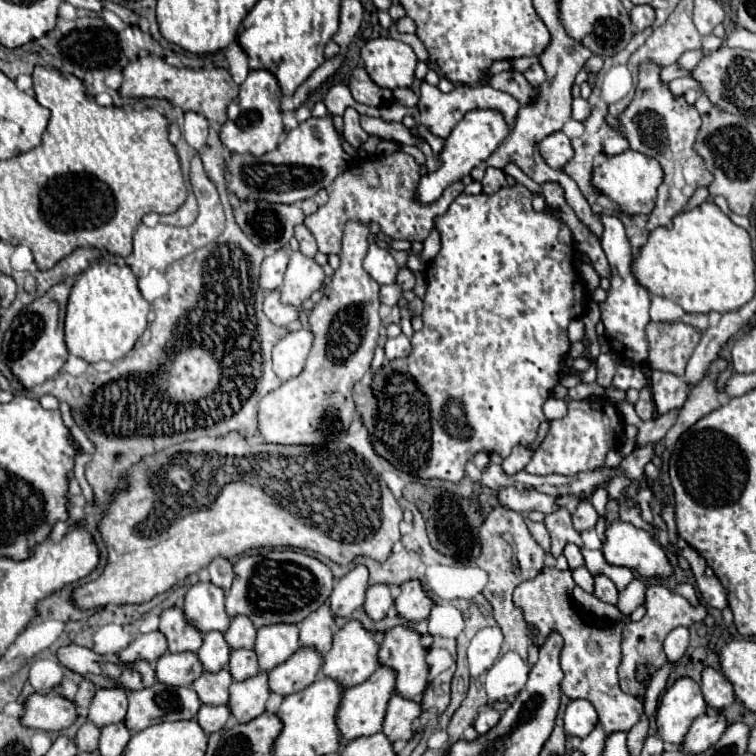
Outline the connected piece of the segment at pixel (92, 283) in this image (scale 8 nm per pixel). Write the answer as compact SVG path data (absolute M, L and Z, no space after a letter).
M108 261L90 263L86 271L76 277L68 297L64 322L64 339L68 351L88 363L118 361L128 355L138 337L148 327L150 303L140 295L138 283L130 267Z

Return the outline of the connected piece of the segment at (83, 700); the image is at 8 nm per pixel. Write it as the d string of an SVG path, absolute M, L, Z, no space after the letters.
M82 679L80 687L78 687L78 693L74 697L74 703L78 707L88 707L90 701L92 701L92 697L94 697L94 693L96 693L96 685L90 683L90 681L86 681L86 679Z

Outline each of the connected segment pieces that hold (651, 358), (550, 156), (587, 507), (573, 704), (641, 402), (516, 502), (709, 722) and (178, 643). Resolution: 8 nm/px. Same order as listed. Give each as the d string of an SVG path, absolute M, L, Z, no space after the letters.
M648 323L648 365L650 369L682 375L700 341L700 333L686 323Z
M558 131L540 141L540 155L552 169L562 169L574 157L574 151L570 139L562 131Z
M582 501L576 509L576 513L572 513L572 523L574 523L574 529L576 531L586 531L586 529L594 529L598 521L598 513L596 509L592 507L590 501Z
M574 699L568 703L564 713L564 729L568 735L576 735L584 739L596 727L596 723L598 723L598 715L590 701Z
M650 387L640 389L640 399L636 403L636 413L642 421L650 421L656 415L656 407L654 407L654 399L652 399L652 391Z
M516 487L500 489L498 499L504 507L518 511L518 513L530 513L530 511L540 511L544 515L550 515L558 511L560 507L554 503L552 495L544 495L538 491L518 491Z
M720 713L700 715L690 725L690 731L686 733L686 739L682 741L682 747L690 755L700 755L702 751L710 749L724 731L726 731L724 715L720 715Z
M170 607L162 611L160 615L160 631L168 639L168 651L170 653L182 653L182 651L198 651L202 645L202 633L188 625L188 621L182 615L182 609Z

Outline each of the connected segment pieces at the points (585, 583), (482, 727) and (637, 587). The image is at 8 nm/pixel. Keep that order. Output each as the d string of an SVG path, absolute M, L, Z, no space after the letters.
M578 567L572 571L572 579L578 587L582 587L586 593L592 593L594 591L594 577L588 573L586 567Z
M486 705L486 707L482 707L482 711L480 711L474 727L476 727L476 731L482 735L482 733L490 731L490 729L500 721L500 717L502 717L502 713L500 713L496 707Z
M634 579L624 591L620 591L616 607L624 615L630 615L636 607L640 607L644 603L644 593L646 593L646 585L640 579Z

